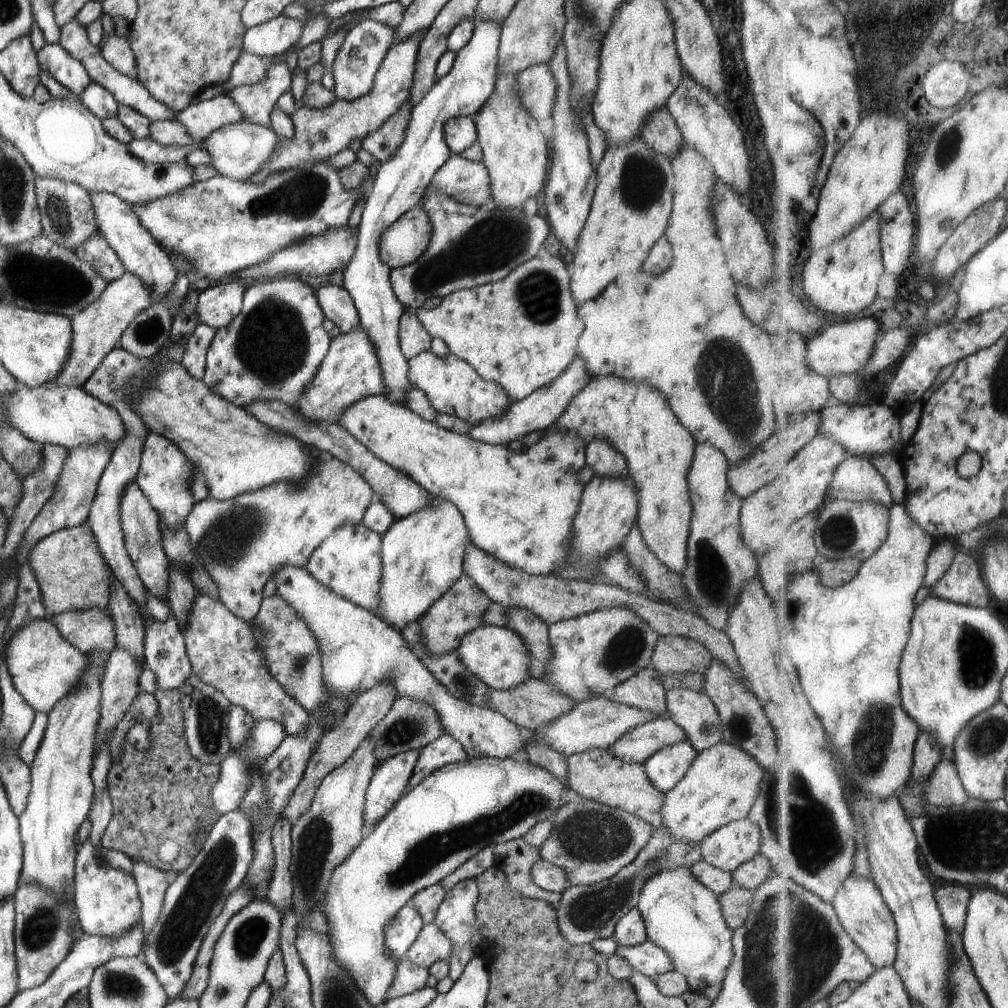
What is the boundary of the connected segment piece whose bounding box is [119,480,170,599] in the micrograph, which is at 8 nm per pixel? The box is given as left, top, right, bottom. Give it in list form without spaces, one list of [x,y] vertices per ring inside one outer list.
[[[132,481],[127,487],[124,487],[121,496],[120,506],[121,527],[124,535],[124,544],[128,556],[133,562],[139,577],[142,579],[143,586],[149,590],[153,596],[158,599],[162,595],[167,596],[168,584],[168,560],[163,551],[163,539],[161,536],[161,526],[158,513],[152,508],[150,502],[137,482]]]

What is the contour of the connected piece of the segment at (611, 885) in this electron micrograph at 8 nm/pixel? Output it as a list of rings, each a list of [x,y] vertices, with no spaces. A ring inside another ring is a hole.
[[[664,825],[653,829],[652,836],[635,859],[612,878],[591,884],[568,887],[555,906],[561,935],[571,944],[591,944],[593,940],[607,939],[615,926],[630,909],[637,908],[642,887],[653,876],[665,869],[691,866],[702,861],[701,843],[677,839]]]

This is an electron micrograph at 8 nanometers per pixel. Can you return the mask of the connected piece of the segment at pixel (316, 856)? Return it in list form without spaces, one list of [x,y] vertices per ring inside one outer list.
[[[369,735],[344,764],[326,775],[308,812],[291,828],[291,903],[298,925],[302,925],[311,912],[320,911],[333,870],[353,853],[364,838],[362,826],[365,794],[378,763],[375,744]]]

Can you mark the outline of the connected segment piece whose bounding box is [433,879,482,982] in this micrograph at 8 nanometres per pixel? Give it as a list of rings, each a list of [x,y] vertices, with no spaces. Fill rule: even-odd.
[[[465,879],[446,891],[435,914],[434,924],[450,939],[454,952],[449,963],[449,976],[454,982],[460,980],[463,970],[474,955],[482,950],[482,935],[478,930],[475,917],[475,904],[479,897],[479,888],[475,879]]]

